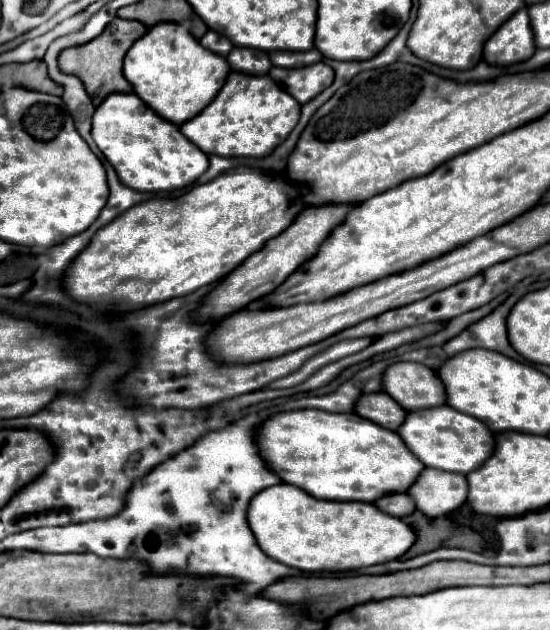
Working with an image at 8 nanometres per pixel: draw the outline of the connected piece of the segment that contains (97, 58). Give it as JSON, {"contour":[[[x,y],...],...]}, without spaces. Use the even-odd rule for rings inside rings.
{"contour":[[[113,18],[109,22],[109,26],[91,42],[83,44],[83,46],[67,48],[59,54],[61,72],[63,74],[77,74],[77,78],[81,78],[81,82],[85,84],[85,90],[91,96],[95,106],[99,106],[109,94],[117,94],[117,92],[127,94],[127,92],[131,92],[131,84],[123,76],[123,58],[125,58],[127,50],[131,48],[131,44],[137,38],[141,38],[145,32],[147,32],[147,26],[143,26],[141,22]]]}

